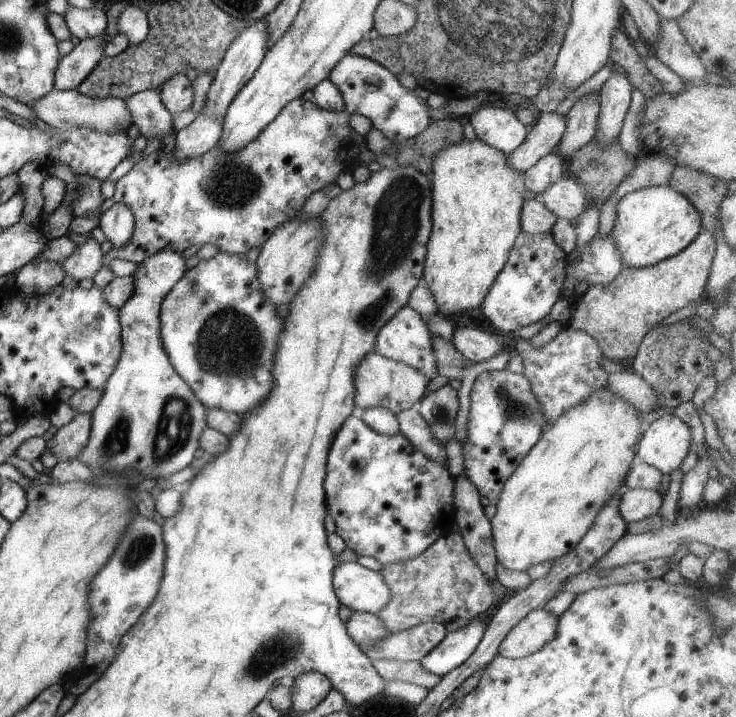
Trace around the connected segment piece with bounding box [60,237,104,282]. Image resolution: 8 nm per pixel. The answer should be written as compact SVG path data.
M90 237L82 246L76 246L60 266L65 275L79 282L83 278L92 278L103 266L102 255L100 245Z

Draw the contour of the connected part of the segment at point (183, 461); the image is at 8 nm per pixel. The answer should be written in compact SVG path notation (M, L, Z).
M161 249L138 263L130 274L134 282L133 290L117 309L121 325L121 352L113 372L103 383L99 402L91 412L87 444L77 456L82 463L87 463L96 477L123 473L135 484L143 480L161 479L188 466L194 458L193 452L199 448L199 435L207 428L206 408L169 364L160 339L158 317L165 293L186 271L185 260L181 251Z

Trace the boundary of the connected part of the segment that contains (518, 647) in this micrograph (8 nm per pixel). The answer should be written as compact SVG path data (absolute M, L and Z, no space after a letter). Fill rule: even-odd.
M541 608L530 610L501 639L497 655L520 659L535 652L555 636L557 619L558 616L553 616Z

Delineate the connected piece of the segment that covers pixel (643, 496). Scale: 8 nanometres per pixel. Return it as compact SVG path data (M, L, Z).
M627 489L618 502L618 514L626 522L638 521L655 514L661 503L661 496L655 490Z

